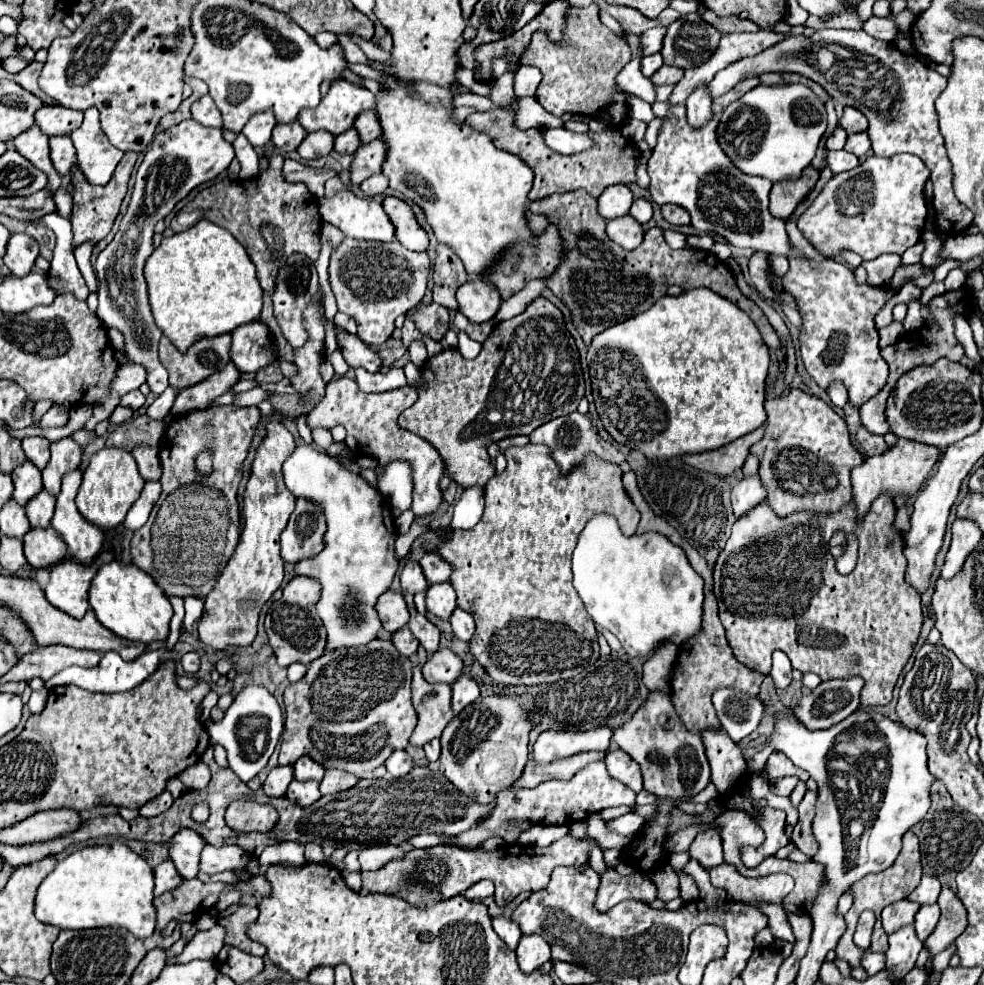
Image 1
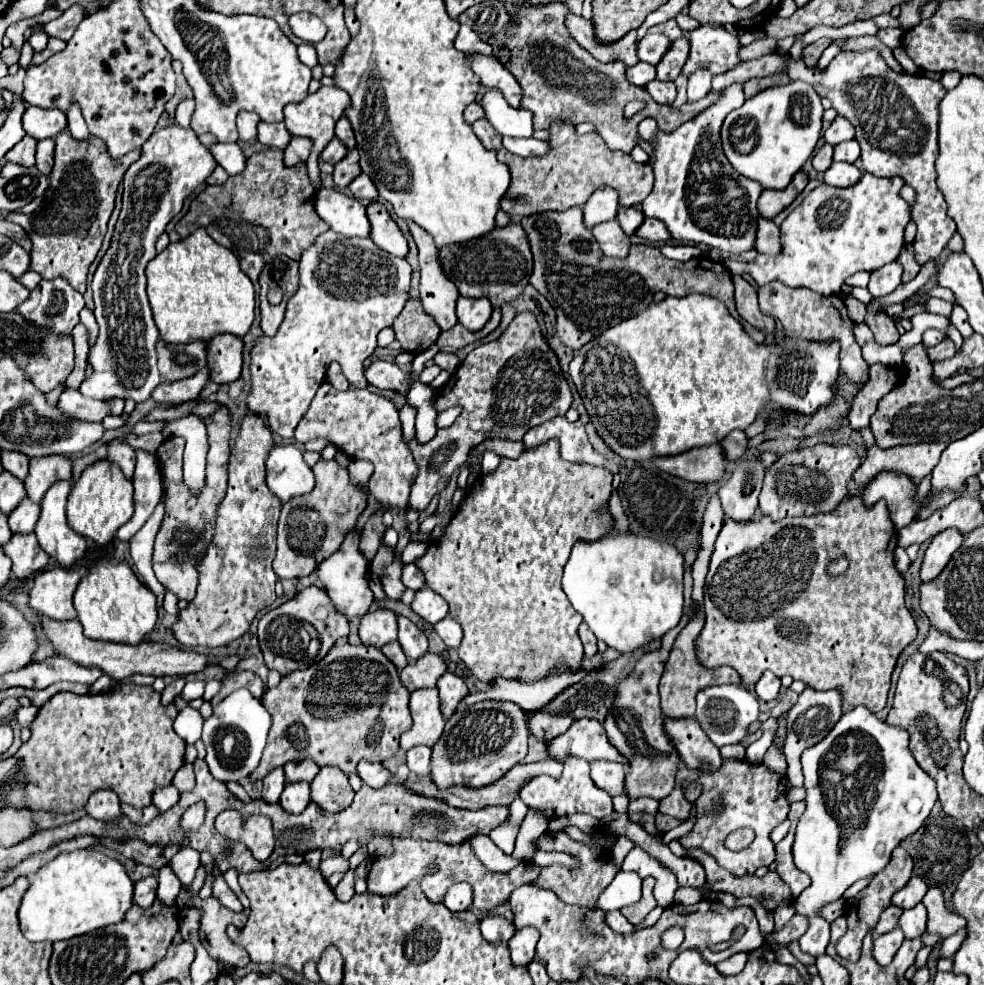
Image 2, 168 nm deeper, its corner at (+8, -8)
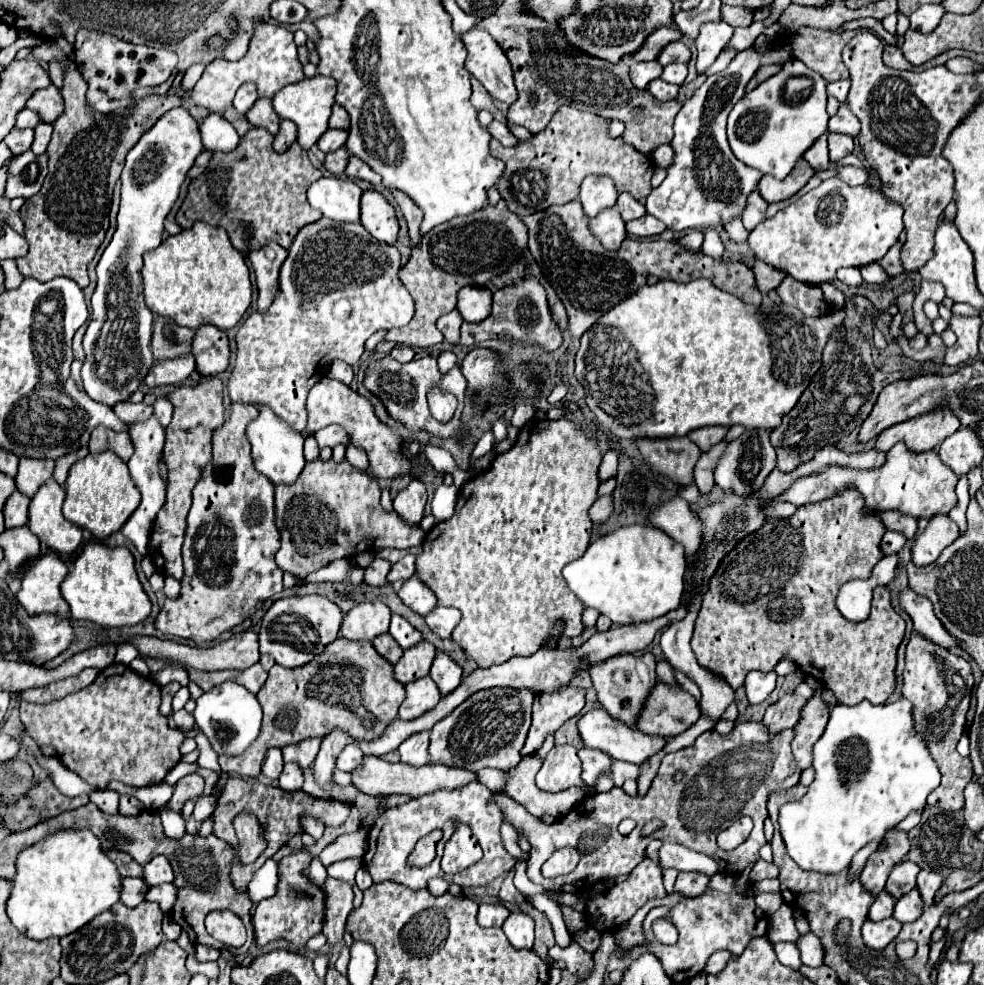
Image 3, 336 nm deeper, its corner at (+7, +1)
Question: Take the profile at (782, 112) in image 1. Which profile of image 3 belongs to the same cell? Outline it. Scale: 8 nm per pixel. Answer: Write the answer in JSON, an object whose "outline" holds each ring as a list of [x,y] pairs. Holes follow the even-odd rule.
{"outline":[[[790,58],[778,74],[744,94],[744,98],[740,98],[732,108],[728,116],[728,142],[738,160],[762,174],[772,174],[782,180],[790,174],[796,160],[826,132],[826,128],[826,80],[802,62]],[[794,76],[810,78],[812,84],[808,98],[802,98],[800,92],[794,92],[792,96],[786,92],[786,84]]]}

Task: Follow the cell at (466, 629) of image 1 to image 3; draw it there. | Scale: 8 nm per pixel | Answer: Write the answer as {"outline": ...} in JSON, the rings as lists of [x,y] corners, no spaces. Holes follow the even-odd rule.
{"outline":[[[436,606],[434,612],[426,616],[428,628],[438,634],[440,638],[450,638],[454,632],[454,626],[458,626],[462,620],[462,614],[458,608],[446,608],[446,606]]]}

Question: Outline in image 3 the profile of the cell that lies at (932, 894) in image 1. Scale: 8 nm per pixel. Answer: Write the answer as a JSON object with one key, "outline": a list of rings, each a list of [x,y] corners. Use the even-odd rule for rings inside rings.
{"outline":[[[904,860],[902,864],[898,864],[890,876],[888,876],[888,882],[886,882],[886,890],[898,898],[898,896],[904,896],[908,894],[912,888],[916,888],[916,878],[920,874],[920,866],[910,862],[910,860]]]}

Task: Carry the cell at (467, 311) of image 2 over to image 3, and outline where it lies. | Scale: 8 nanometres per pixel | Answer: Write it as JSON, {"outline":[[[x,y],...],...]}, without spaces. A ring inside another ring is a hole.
{"outline":[[[466,286],[458,292],[456,308],[466,322],[482,322],[492,310],[492,292],[484,286]]]}

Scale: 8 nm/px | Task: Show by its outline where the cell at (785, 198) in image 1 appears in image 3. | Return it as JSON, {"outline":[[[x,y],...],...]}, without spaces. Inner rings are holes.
{"outline":[[[800,158],[794,166],[794,170],[784,178],[778,180],[774,176],[762,176],[760,184],[758,184],[758,192],[766,202],[782,202],[792,198],[800,188],[804,188],[804,184],[810,180],[810,176],[814,174],[812,166]]]}

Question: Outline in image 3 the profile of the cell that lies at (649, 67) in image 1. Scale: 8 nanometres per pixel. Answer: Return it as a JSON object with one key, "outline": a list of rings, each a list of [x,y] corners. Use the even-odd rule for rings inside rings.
{"outline":[[[634,62],[630,66],[630,80],[636,88],[646,88],[654,78],[660,78],[662,66],[654,62]]]}

